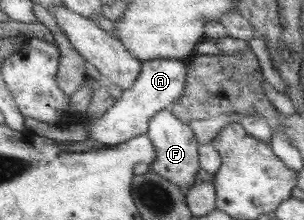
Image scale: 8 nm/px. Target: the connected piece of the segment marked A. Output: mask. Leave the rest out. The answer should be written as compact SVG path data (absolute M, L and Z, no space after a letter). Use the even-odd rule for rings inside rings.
M155 58L142 61L133 86L122 91L121 96L115 99L113 105L99 118L86 118L82 121L87 130L87 139L114 146L146 133L151 116L163 108L170 108L181 97L187 63L188 58Z

